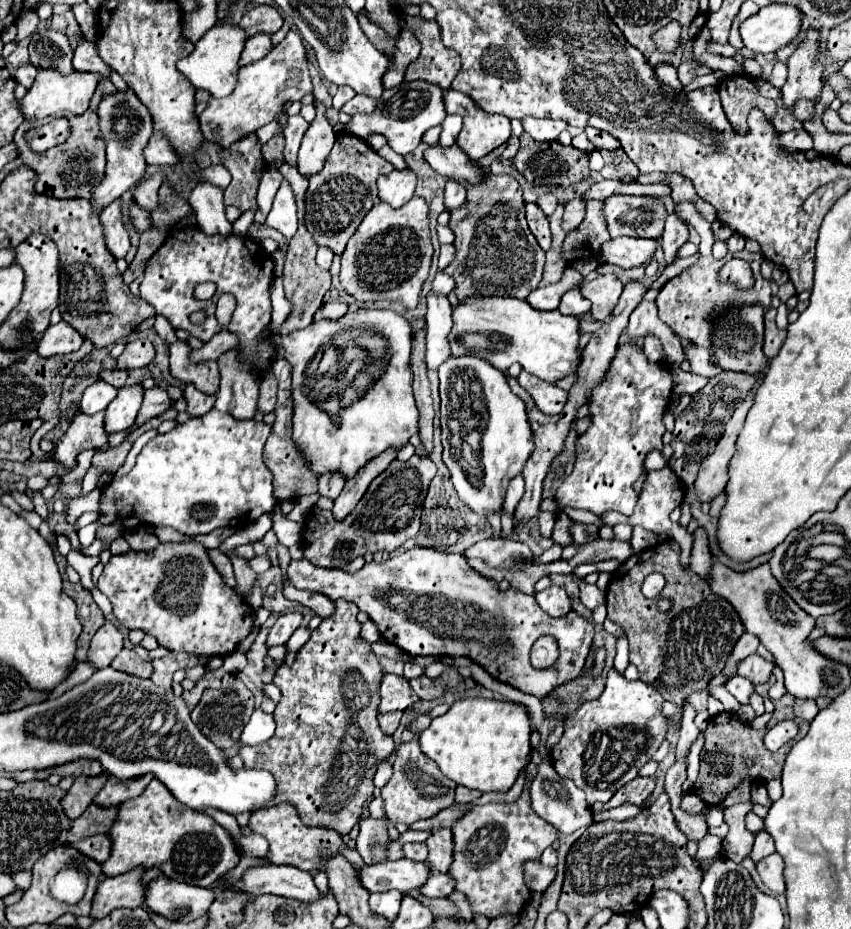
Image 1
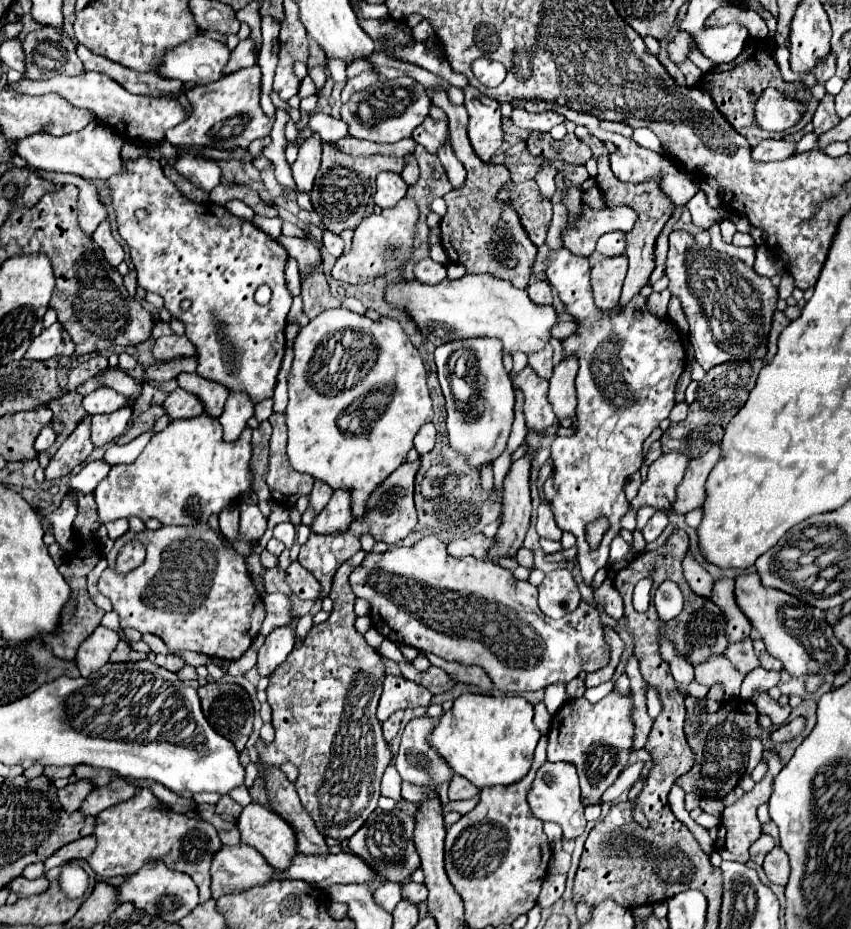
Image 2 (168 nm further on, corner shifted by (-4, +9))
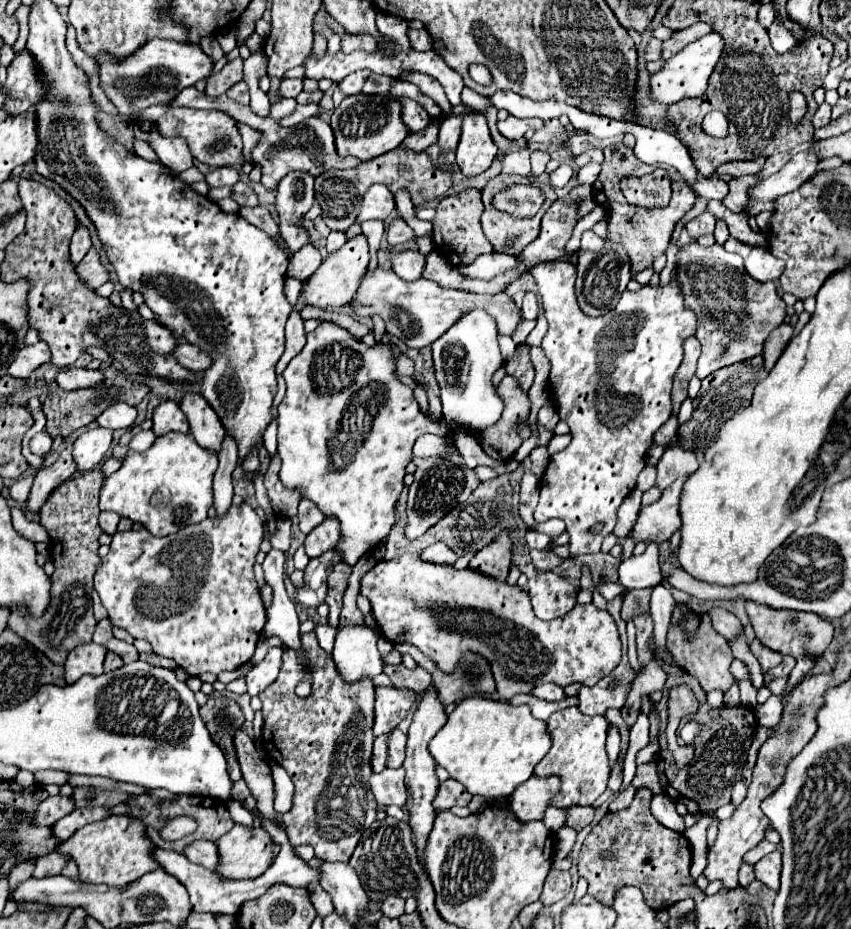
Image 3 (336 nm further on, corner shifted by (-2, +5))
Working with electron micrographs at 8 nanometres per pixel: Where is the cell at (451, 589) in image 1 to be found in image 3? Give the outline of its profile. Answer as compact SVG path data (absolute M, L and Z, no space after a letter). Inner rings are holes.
M406 553L390 561L380 561L362 577L360 593L370 599L372 613L382 635L388 641L408 641L416 645L446 673L454 671L462 653L482 653L482 657L486 657L492 665L496 689L502 699L510 699L516 693L530 693L534 685L542 683L556 683L560 687L582 683L592 687L620 661L618 629L610 613L606 613L604 609L598 609L592 603L576 605L570 613L564 615L564 619L542 621L532 611L530 595L520 587L512 587L502 581L490 581L490 577L482 577L482 573L474 573L472 569L456 571L452 565L426 563L416 553Z

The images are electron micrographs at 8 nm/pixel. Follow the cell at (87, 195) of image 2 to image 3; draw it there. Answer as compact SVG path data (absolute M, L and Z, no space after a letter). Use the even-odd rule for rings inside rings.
M78 227L72 235L72 241L70 241L70 263L72 265L78 265L84 255L90 251L92 243L90 243L90 233L86 227Z

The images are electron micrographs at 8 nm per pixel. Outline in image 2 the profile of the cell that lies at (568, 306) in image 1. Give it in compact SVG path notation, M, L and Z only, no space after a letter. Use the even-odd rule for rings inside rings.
M558 249L550 255L550 263L546 269L550 285L556 289L560 301L568 307L568 311L578 319L580 329L576 335L564 341L564 357L576 353L578 355L578 377L576 377L576 391L578 391L578 429L572 437L556 437L552 443L552 459L554 459L554 483L556 483L556 497L552 499L552 511L558 527L562 531L572 531L578 539L578 563L584 577L584 583L590 585L596 571L606 565L610 541L620 531L620 517L628 511L628 499L624 495L624 485L632 473L636 473L642 465L642 443L644 439L666 419L674 407L674 387L678 377L686 365L686 351L682 345L682 337L672 321L656 319L646 309L646 299L642 295L634 297L632 303L624 307L624 311L612 313L602 317L602 313L594 304L592 287L590 287L590 261L588 257L574 255L568 249ZM642 309L644 317L634 319L632 311ZM598 517L606 517L610 521L610 533L604 533L602 543L596 551L590 549L586 541L586 525L596 521Z

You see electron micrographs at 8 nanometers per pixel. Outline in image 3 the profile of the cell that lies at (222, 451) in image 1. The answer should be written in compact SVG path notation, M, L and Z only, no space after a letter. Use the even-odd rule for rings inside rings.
M166 433L166 437L158 437L144 453L128 451L122 467L104 481L100 509L138 521L158 537L178 533L206 519L206 511L212 505L212 477L216 465L218 457L198 447L190 433Z

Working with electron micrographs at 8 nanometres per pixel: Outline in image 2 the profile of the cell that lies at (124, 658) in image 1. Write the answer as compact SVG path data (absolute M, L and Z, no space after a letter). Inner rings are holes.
M120 641L110 657L110 661L114 661L114 663L116 661L140 661L140 659L146 659L146 653L134 651L126 641Z

